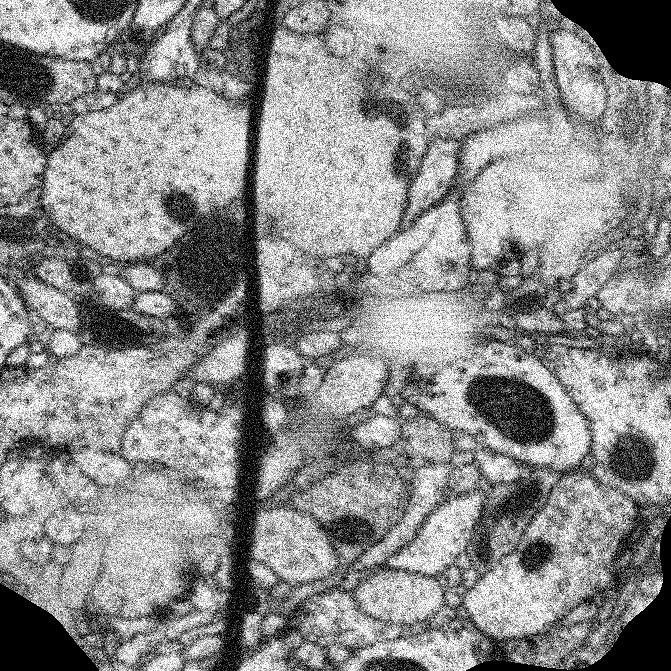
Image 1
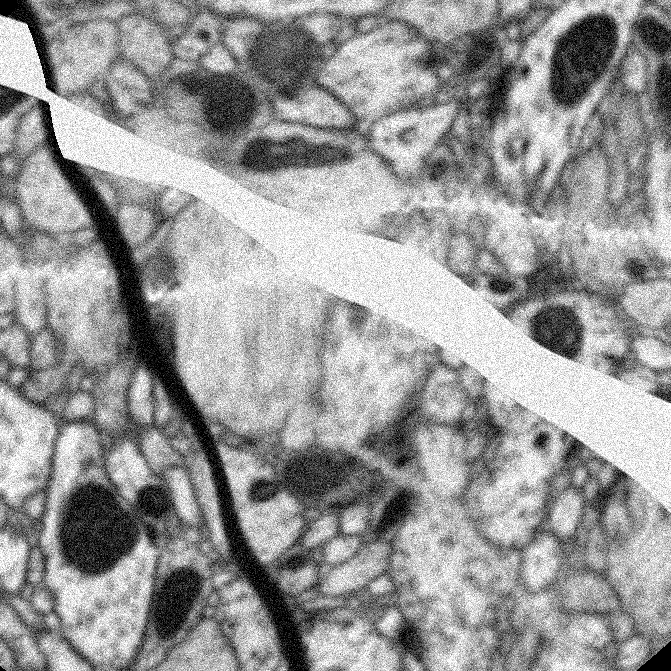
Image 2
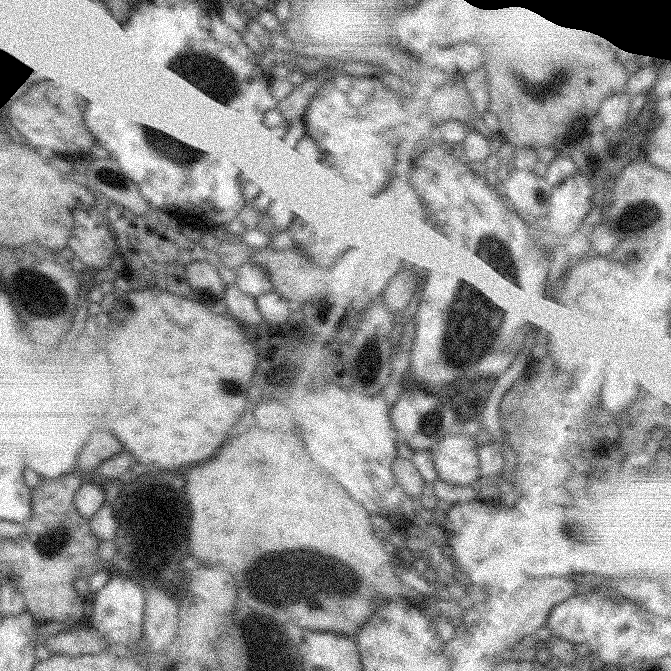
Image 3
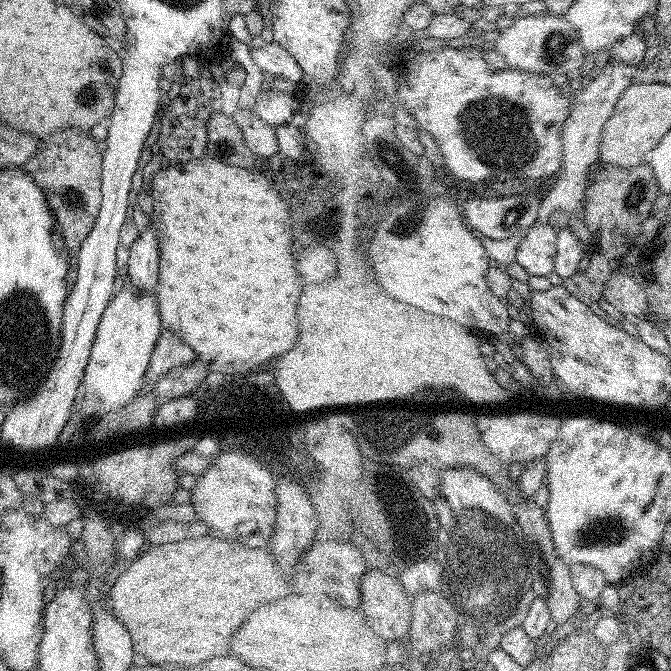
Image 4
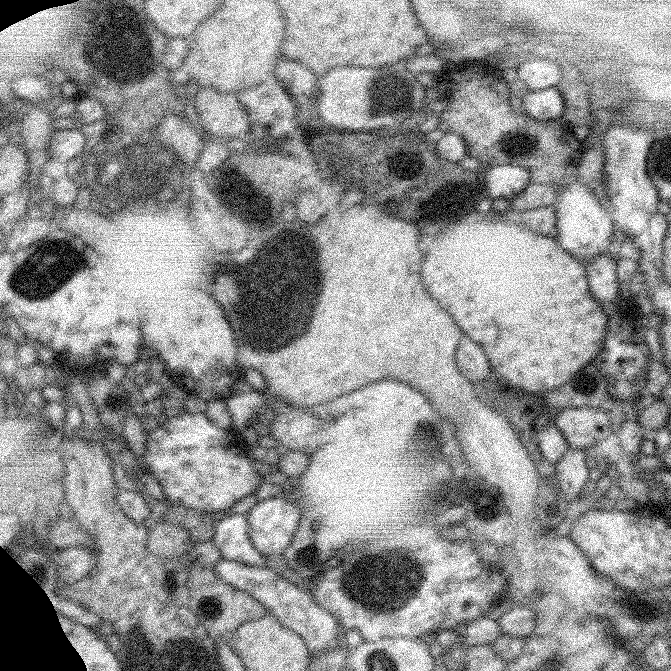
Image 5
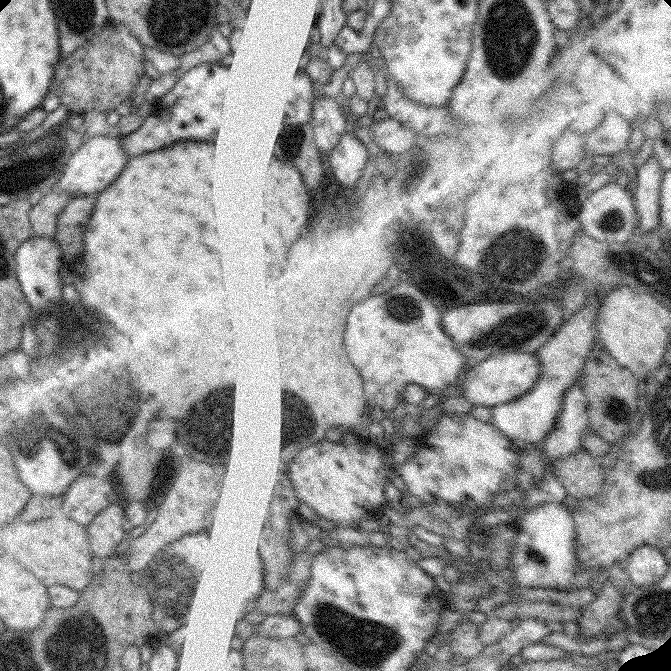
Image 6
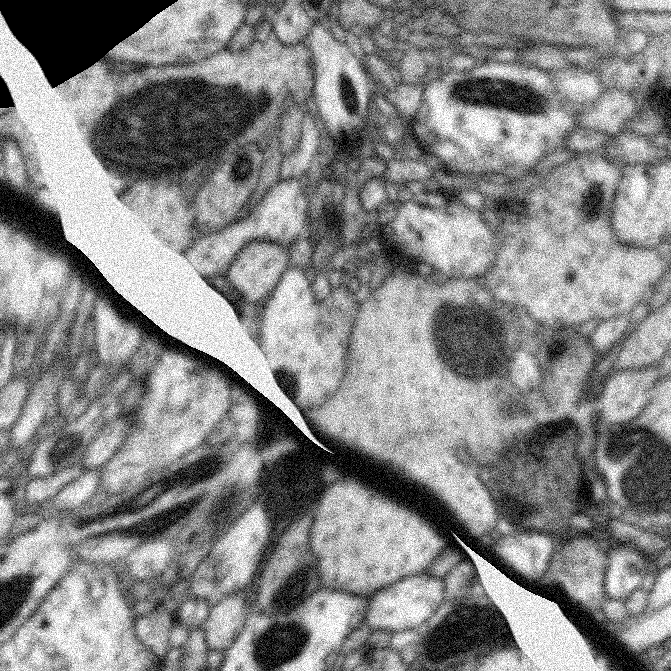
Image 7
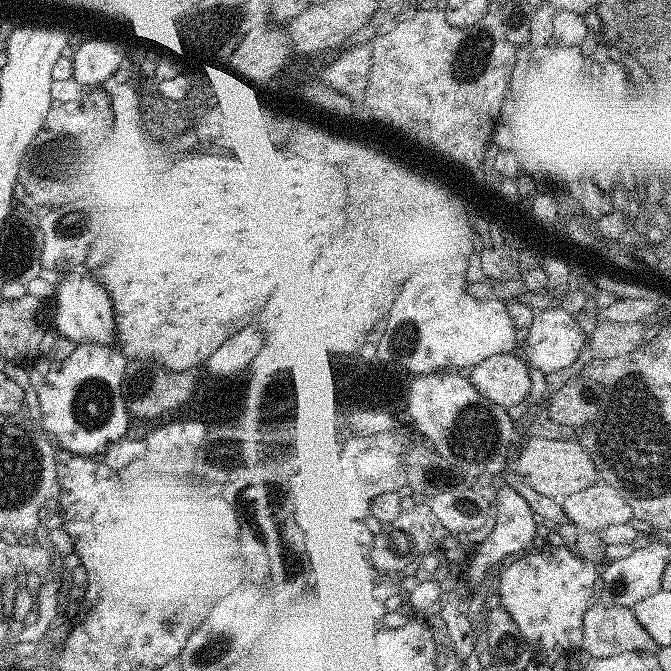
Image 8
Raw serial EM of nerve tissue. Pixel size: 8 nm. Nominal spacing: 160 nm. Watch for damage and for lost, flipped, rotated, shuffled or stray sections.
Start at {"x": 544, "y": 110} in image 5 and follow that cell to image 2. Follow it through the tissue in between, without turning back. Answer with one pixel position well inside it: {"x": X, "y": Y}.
{"x": 102, "y": 563}

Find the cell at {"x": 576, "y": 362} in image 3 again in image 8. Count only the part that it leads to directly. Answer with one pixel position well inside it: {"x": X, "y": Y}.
{"x": 553, "y": 467}

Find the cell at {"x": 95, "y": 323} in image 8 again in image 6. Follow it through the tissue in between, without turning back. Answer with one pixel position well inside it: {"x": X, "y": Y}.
{"x": 91, "y": 166}

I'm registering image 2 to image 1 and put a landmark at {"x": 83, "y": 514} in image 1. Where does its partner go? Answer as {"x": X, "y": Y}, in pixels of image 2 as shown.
{"x": 582, "y": 608}

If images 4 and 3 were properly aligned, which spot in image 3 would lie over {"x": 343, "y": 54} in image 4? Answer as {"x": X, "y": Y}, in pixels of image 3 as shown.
{"x": 384, "y": 151}

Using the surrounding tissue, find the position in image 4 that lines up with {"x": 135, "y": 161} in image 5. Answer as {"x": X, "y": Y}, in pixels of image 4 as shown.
{"x": 482, "y": 604}

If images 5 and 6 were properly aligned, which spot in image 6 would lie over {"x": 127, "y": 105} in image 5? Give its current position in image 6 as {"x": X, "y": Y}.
{"x": 119, "y": 620}

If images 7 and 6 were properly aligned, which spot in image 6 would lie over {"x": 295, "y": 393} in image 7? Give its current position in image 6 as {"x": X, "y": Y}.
{"x": 393, "y": 315}

